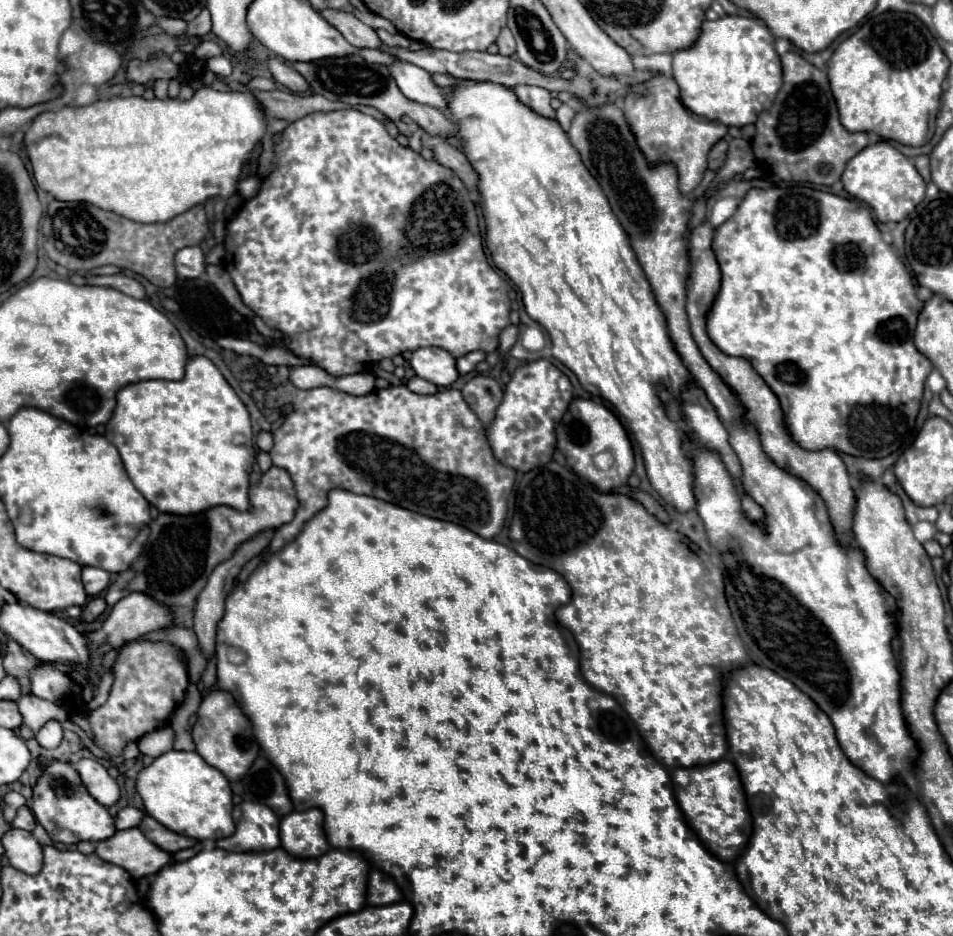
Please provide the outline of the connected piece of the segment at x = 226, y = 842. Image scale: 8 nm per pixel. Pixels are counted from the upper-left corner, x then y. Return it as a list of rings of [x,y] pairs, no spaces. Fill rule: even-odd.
[[[241,802],[234,806],[235,834],[217,840],[217,846],[229,852],[273,850],[281,844],[279,818],[261,802]]]

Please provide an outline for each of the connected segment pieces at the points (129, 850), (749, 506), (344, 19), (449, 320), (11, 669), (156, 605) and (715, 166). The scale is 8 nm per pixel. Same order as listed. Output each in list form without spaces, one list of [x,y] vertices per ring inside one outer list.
[[[137,828],[119,830],[111,838],[97,842],[95,854],[111,864],[121,866],[135,880],[153,876],[171,862],[171,854],[157,850],[157,846],[153,846],[153,842],[149,842],[149,838],[145,838],[145,834],[141,834]]]
[[[743,494],[743,510],[745,510],[745,514],[747,514],[747,518],[749,520],[763,520],[763,510],[761,510],[761,506],[757,506],[749,496],[745,496]]]
[[[325,8],[325,10],[319,10],[319,12],[353,46],[361,46],[361,48],[381,48],[383,46],[379,36],[375,34],[375,30],[369,28],[367,24],[363,24],[361,20],[357,20],[353,14],[345,12],[345,10],[333,10],[333,8]]]
[[[359,110],[315,112],[289,124],[283,130],[281,142],[275,146],[275,164],[277,166],[273,174],[263,180],[259,194],[247,200],[239,214],[227,224],[225,268],[229,270],[233,284],[243,298],[243,304],[251,308],[257,316],[261,316],[269,328],[285,334],[287,342],[283,342],[281,346],[287,352],[305,358],[313,366],[321,366],[331,376],[339,378],[347,374],[357,374],[365,370],[365,366],[381,362],[383,358],[393,358],[405,350],[413,352],[423,346],[439,346],[451,352],[455,358],[461,358],[473,350],[497,350],[499,332],[509,326],[509,284],[487,262],[473,200],[469,198],[463,182],[453,174],[453,170],[437,162],[427,162],[411,148],[403,148],[395,138],[389,136],[387,128],[379,120]]]
[[[13,638],[7,640],[7,656],[5,656],[5,672],[13,674],[15,678],[19,678],[23,694],[29,694],[29,680],[27,680],[27,672],[39,664],[39,660],[35,656],[31,656],[21,644],[17,644]]]
[[[131,592],[113,606],[111,614],[103,622],[103,628],[97,630],[97,632],[91,632],[89,640],[91,640],[91,648],[93,648],[95,654],[105,654],[111,648],[119,648],[119,646],[123,646],[131,640],[137,640],[139,636],[143,636],[147,632],[167,628],[171,624],[173,624],[173,612],[165,604],[157,602],[155,598],[149,598],[147,594]]]
[[[719,140],[709,152],[709,168],[717,172],[725,164],[725,158],[727,158],[727,142]]]

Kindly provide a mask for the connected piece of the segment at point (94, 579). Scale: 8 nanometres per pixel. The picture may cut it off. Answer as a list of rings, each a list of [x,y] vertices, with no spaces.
[[[93,566],[83,568],[83,580],[87,580],[87,594],[99,596],[109,586],[109,572]]]

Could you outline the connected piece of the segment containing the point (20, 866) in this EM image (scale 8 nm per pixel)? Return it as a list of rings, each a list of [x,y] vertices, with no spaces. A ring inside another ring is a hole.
[[[11,828],[3,838],[3,848],[9,864],[25,874],[39,874],[43,866],[43,848],[31,832]]]

